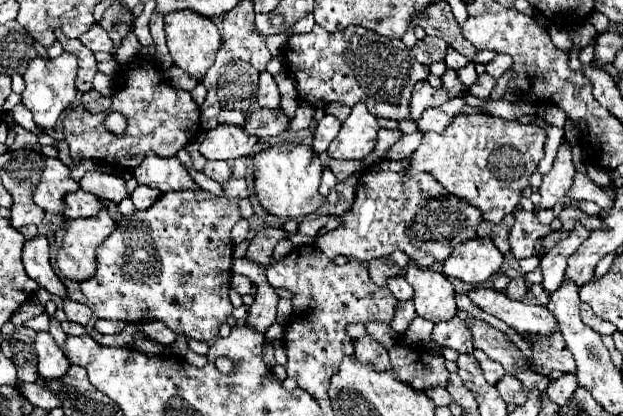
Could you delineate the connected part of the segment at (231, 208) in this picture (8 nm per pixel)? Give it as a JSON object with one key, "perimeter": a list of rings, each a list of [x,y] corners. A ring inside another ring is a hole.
{"perimeter":[[[238,158],[232,168],[230,180],[222,184],[222,194],[206,190],[178,190],[166,192],[146,210],[136,210],[130,216],[118,220],[118,228],[98,246],[98,268],[90,280],[80,282],[80,290],[94,306],[98,318],[122,320],[128,324],[140,324],[148,320],[160,320],[176,334],[194,338],[200,342],[212,342],[218,336],[218,326],[232,314],[228,300],[230,290],[230,266],[234,244],[230,238],[232,226],[240,220],[238,200],[248,198],[246,190],[246,164],[248,158]]]}

